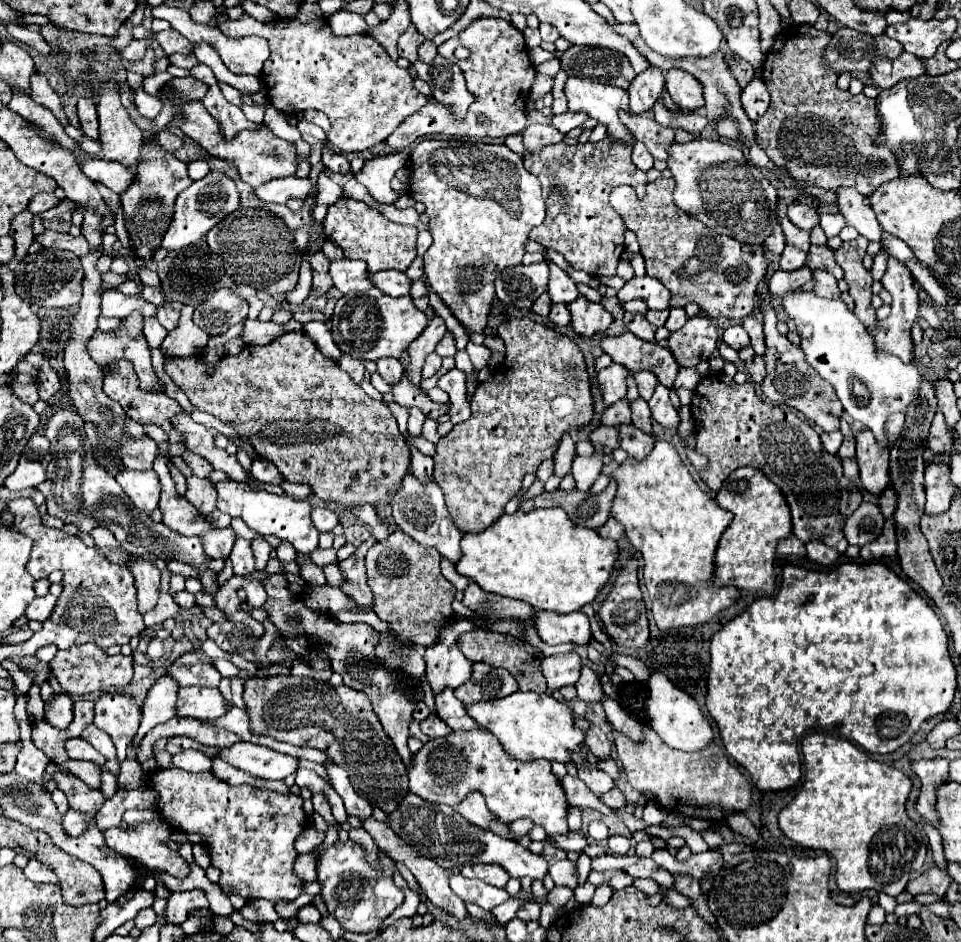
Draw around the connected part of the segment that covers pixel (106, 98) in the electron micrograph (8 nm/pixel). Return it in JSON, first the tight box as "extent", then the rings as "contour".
{"extent":[73,84,143,168],"contour":[[[105,84],[99,88],[101,98],[97,104],[99,110],[99,138],[97,144],[101,146],[99,154],[73,154],[75,160],[79,160],[79,166],[83,166],[83,160],[87,158],[99,158],[99,160],[115,160],[121,162],[127,168],[137,168],[139,164],[139,156],[141,156],[141,144],[143,144],[143,132],[131,122],[127,110],[121,106],[119,102],[119,92],[117,92],[117,84]]]}

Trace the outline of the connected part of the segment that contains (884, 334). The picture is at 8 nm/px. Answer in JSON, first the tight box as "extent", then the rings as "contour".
{"extent":[873,254,919,364],"contour":[[[887,254],[887,270],[885,276],[881,278],[883,288],[887,288],[893,296],[891,302],[891,314],[885,320],[879,320],[877,326],[873,328],[873,340],[879,352],[891,352],[893,356],[899,356],[905,364],[913,362],[913,342],[911,342],[911,326],[919,314],[919,304],[917,304],[917,286],[915,280],[911,276],[911,270],[903,264],[899,264],[899,260],[895,260],[895,256]]]}

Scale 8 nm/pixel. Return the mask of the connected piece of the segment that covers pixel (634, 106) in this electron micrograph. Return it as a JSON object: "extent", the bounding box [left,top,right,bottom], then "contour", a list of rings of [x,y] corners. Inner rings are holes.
{"extent":[629,66,665,114],"contour":[[[649,66],[645,72],[635,76],[629,86],[629,110],[631,114],[643,114],[651,110],[661,92],[665,90],[665,74],[661,68]]]}

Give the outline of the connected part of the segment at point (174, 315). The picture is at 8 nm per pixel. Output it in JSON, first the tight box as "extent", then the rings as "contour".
{"extent":[157,306,179,332],"contour":[[[159,306],[159,308],[157,308],[157,320],[159,320],[159,324],[161,324],[167,332],[171,332],[171,330],[175,330],[177,324],[179,324],[179,312],[177,312],[177,310],[167,310],[165,306]]]}

